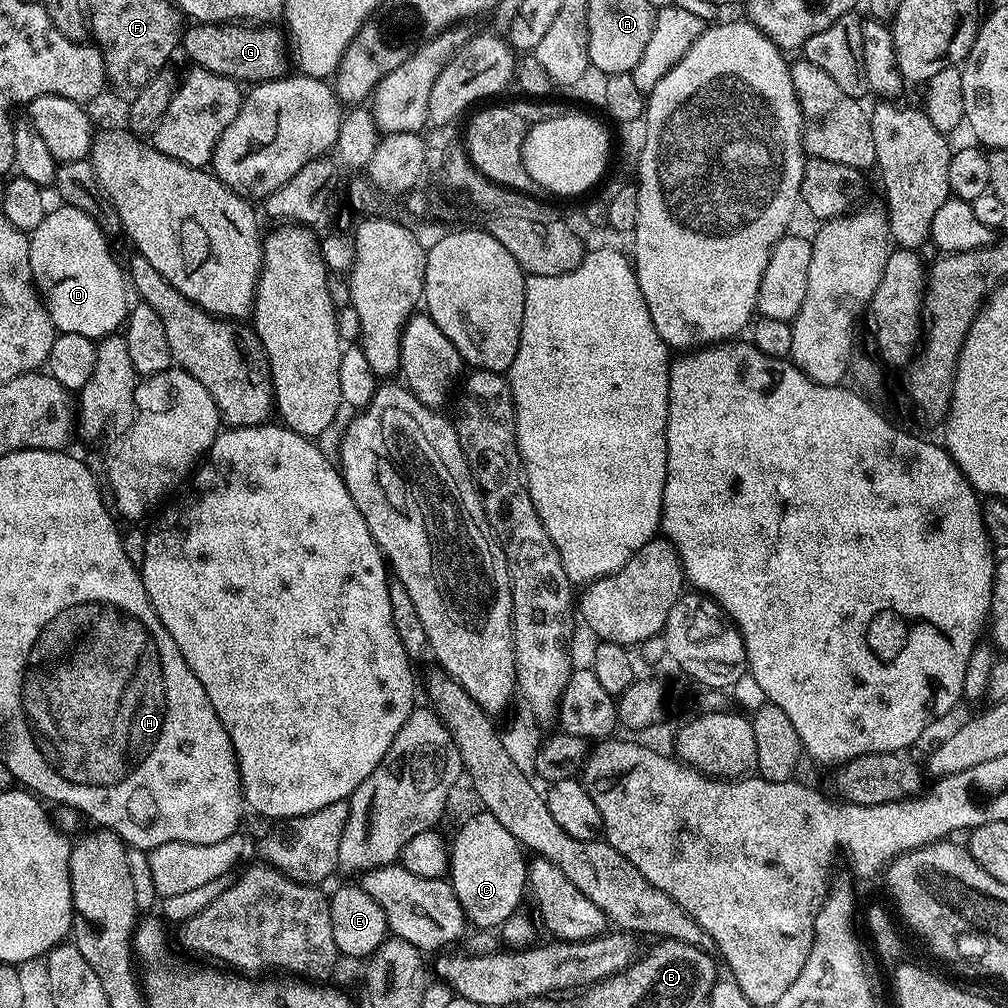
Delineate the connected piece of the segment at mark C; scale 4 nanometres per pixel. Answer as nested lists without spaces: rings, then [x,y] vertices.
[[[478,810],[478,812],[474,813],[473,816],[470,817],[469,820],[466,821],[465,824],[462,825],[460,829],[457,830],[456,837],[451,837],[450,883],[452,889],[454,890],[454,894],[458,898],[458,902],[462,907],[464,907],[464,915],[469,925],[475,926],[477,929],[480,930],[496,930],[492,928],[498,927],[497,929],[499,929],[501,926],[507,925],[508,921],[511,920],[513,916],[517,915],[519,908],[516,907],[519,906],[520,899],[523,898],[524,892],[526,896],[526,889],[529,887],[528,864],[526,863],[526,859],[524,860],[524,856],[526,856],[525,849],[521,847],[521,844],[514,838],[514,835],[510,834],[510,831],[506,830],[506,827],[502,826],[502,824],[498,822],[497,818],[494,818],[493,814],[485,810]]]

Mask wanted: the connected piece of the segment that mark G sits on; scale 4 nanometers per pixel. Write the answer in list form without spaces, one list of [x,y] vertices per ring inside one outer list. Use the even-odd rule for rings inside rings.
[[[196,22],[182,37],[182,52],[193,60],[193,65],[210,70],[214,74],[231,76],[237,82],[249,80],[247,83],[255,86],[266,80],[279,80],[290,72],[290,44],[285,33],[283,36],[278,29],[270,27],[274,26],[253,26],[248,22]]]

